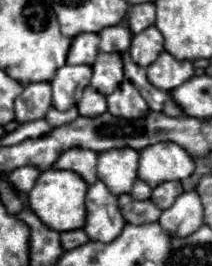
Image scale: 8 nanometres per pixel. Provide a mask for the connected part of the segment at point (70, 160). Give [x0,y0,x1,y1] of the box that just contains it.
[56,149,98,185]

